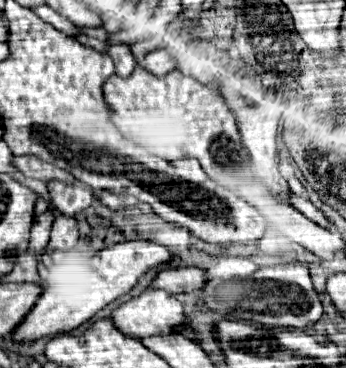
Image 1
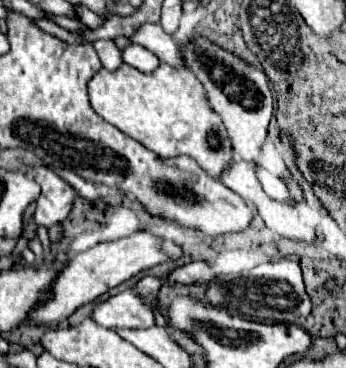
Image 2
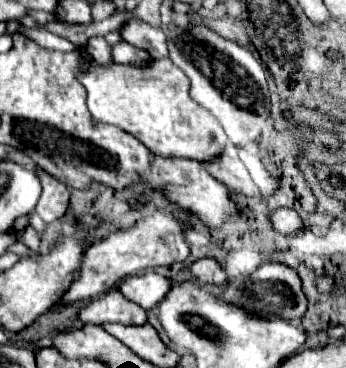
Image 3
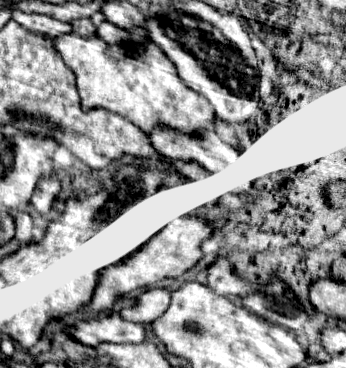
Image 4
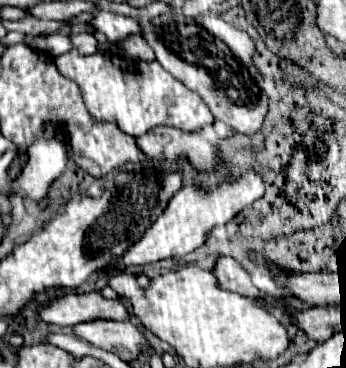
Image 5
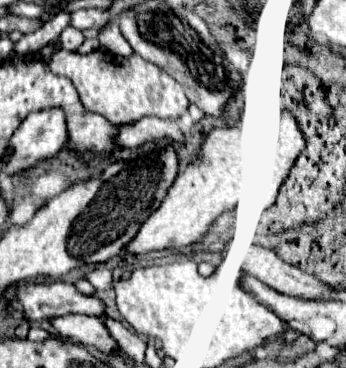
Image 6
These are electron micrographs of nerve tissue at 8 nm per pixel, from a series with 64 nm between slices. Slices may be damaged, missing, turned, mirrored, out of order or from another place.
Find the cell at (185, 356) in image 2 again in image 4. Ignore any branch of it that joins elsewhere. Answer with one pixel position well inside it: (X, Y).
(144, 362)

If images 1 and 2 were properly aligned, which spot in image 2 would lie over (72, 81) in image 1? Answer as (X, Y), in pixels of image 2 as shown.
(64, 77)

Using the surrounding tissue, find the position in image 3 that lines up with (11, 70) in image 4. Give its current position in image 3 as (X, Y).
(19, 89)

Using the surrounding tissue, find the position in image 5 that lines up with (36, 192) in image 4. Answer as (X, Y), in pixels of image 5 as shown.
(39, 199)

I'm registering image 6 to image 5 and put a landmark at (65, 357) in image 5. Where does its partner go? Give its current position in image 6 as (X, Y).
(54, 353)

